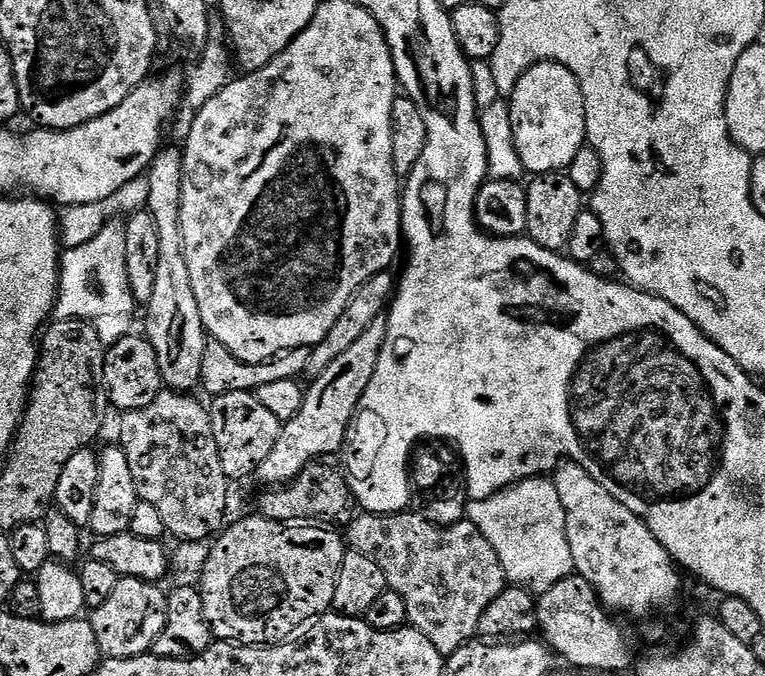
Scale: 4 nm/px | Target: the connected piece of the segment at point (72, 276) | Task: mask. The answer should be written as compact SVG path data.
M122 218L109 220L106 226L83 246L65 249L61 255L60 288L57 292L57 304L54 309L56 320L86 320L95 323L99 337L105 347L112 347L122 338L133 333L134 320L138 306L129 286L129 270L126 262L126 247L129 241L129 223Z

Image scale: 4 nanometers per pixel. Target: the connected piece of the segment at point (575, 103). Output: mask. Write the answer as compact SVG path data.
M552 60L535 64L522 74L510 94L510 100L513 140L524 163L525 173L563 173L568 170L578 152L586 147L588 138L584 95L576 75Z

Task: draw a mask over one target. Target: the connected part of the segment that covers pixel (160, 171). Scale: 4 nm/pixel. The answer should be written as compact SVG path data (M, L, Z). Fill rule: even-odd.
M179 147L165 151L156 157L152 167L146 175L150 182L150 198L146 205L152 221L156 223L156 239L160 241L160 257L156 263L156 285L154 294L146 306L146 312L152 321L148 324L146 335L154 350L158 354L158 362L162 370L162 378L165 385L173 392L193 391L192 387L201 383L202 358L206 354L206 346L210 343L208 331L204 329L202 322L202 310L198 310L198 298L194 298L194 290L190 286L190 274L186 270L186 258L184 257L184 239L180 229L180 211L182 210L182 196L184 194L184 157Z

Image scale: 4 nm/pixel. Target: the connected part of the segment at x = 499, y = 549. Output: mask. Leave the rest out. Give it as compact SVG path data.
M548 478L521 480L485 500L469 499L466 518L494 546L507 583L537 593L573 575L572 547L566 534L566 510L555 483Z

